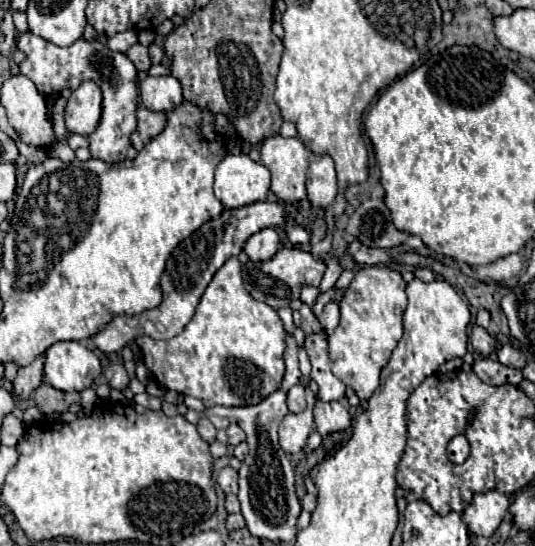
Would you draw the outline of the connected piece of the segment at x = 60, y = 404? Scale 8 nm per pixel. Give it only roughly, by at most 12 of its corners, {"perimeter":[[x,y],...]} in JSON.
{"perimeter":[[43,383],[35,393],[35,405],[45,413],[69,409],[81,393],[63,393]]}

